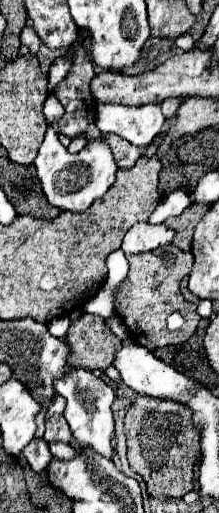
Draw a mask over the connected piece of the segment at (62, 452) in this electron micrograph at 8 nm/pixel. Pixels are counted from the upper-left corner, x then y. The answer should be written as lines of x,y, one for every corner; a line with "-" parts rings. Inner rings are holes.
53,442
49,444
49,448
53,457
56,457
57,459
67,461
69,459
73,459
73,457
77,455
76,450
71,445
67,445
62,442

